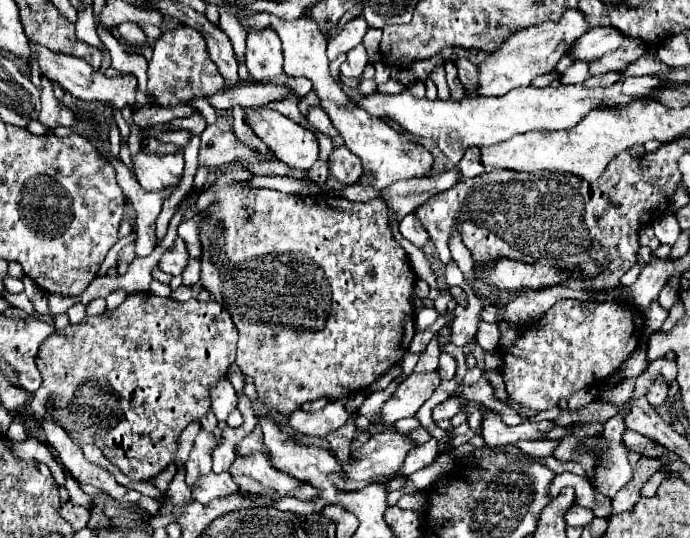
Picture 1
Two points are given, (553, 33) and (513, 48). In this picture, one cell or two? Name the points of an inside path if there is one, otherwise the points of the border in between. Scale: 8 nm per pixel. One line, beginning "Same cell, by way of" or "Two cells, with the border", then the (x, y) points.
Same cell, by way of (532, 39)

